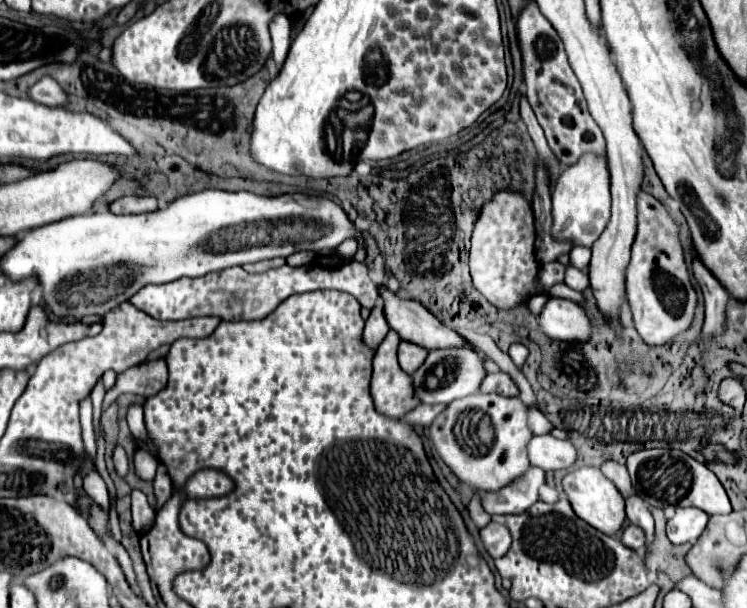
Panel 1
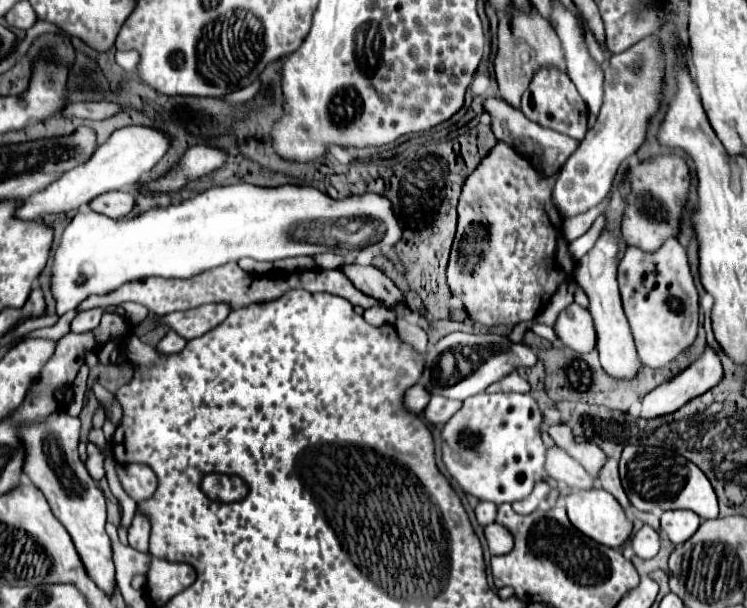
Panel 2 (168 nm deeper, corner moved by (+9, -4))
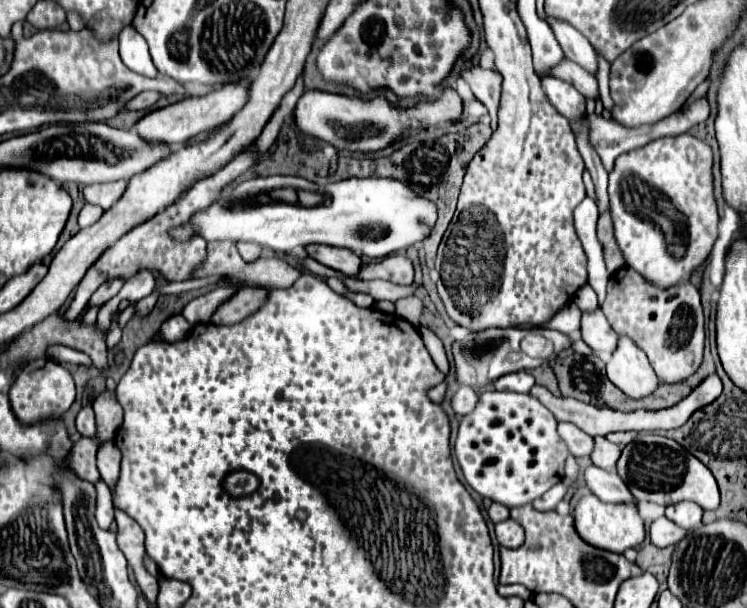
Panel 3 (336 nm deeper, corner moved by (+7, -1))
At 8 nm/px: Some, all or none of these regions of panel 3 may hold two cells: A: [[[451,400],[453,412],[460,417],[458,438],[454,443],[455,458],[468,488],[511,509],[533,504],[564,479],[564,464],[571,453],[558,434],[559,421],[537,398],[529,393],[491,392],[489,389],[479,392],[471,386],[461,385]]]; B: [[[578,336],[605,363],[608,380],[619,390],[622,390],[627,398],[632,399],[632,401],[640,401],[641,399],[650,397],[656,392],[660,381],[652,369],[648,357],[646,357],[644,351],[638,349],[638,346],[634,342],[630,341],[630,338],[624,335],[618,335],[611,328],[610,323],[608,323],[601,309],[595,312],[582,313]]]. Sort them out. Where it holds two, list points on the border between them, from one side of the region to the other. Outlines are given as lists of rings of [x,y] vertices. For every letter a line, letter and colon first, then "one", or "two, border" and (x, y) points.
A: two, border (480, 392), (473, 410), (460, 418)
B: two, border (621, 335), (616, 348), (605, 363)

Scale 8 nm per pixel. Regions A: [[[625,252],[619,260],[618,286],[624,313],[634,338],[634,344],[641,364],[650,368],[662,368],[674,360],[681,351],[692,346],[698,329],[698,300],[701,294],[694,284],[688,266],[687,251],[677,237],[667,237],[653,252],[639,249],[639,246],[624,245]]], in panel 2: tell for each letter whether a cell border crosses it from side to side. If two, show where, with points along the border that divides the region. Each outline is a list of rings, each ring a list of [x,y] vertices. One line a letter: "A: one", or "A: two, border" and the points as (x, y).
A: one

